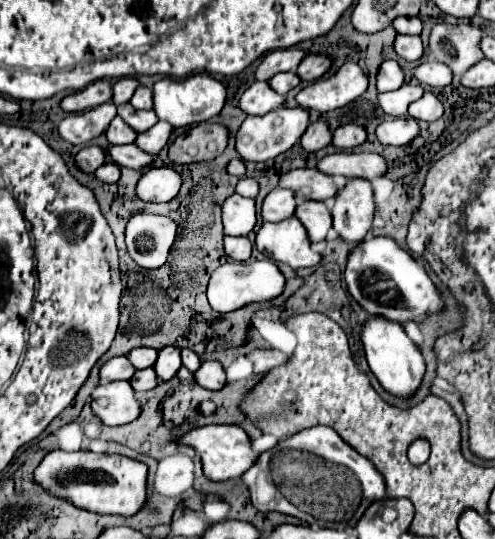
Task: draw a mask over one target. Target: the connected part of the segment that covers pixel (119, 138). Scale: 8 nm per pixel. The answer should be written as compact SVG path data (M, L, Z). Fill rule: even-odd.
M116 116L106 130L106 138L110 144L132 144L136 140L136 132L126 122L122 122L120 116Z

